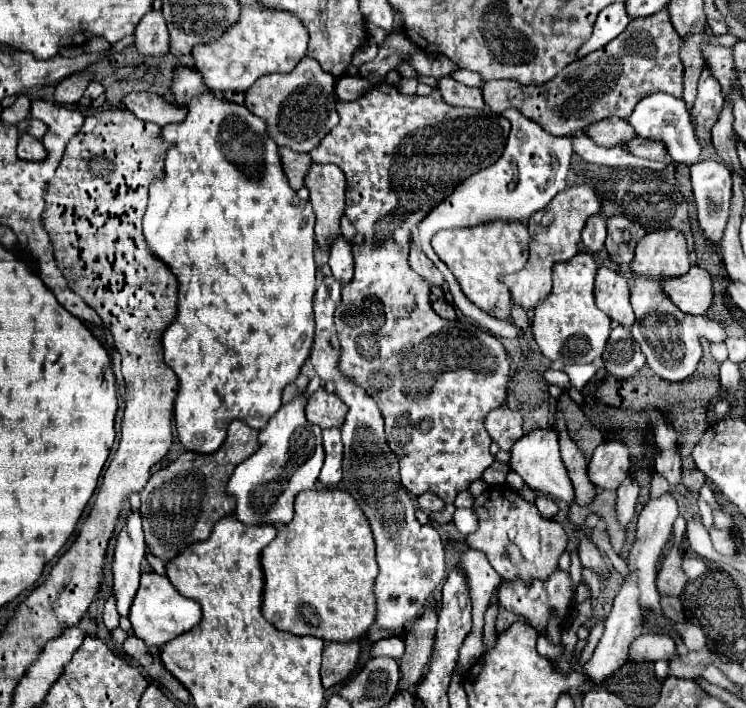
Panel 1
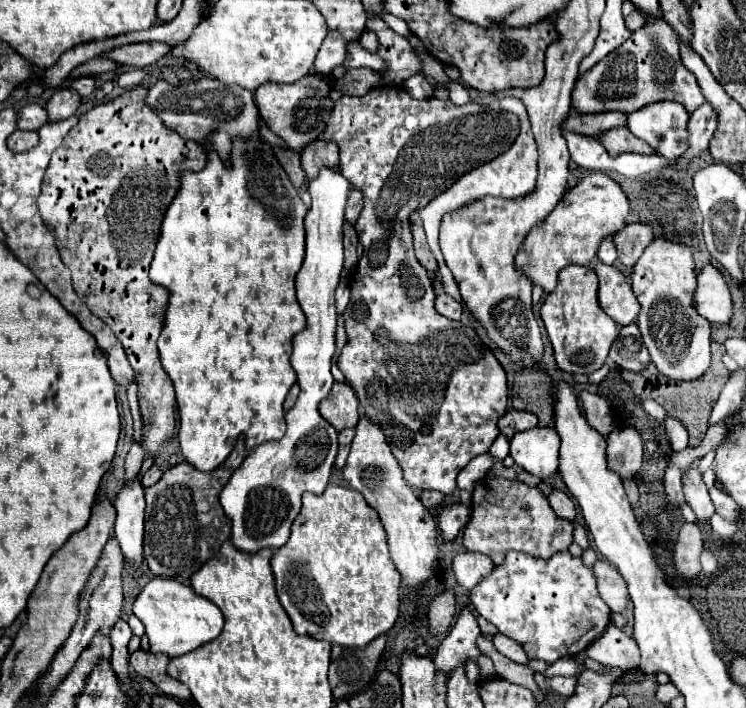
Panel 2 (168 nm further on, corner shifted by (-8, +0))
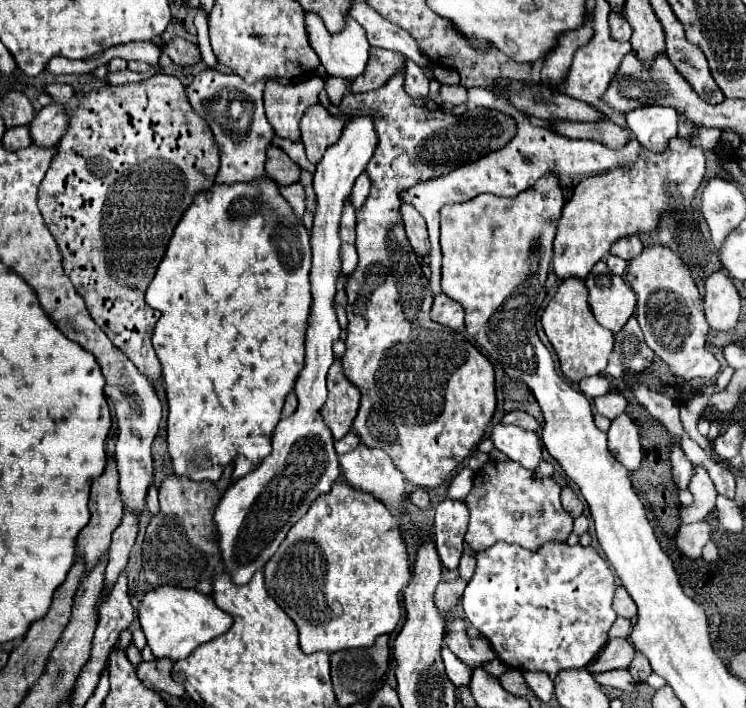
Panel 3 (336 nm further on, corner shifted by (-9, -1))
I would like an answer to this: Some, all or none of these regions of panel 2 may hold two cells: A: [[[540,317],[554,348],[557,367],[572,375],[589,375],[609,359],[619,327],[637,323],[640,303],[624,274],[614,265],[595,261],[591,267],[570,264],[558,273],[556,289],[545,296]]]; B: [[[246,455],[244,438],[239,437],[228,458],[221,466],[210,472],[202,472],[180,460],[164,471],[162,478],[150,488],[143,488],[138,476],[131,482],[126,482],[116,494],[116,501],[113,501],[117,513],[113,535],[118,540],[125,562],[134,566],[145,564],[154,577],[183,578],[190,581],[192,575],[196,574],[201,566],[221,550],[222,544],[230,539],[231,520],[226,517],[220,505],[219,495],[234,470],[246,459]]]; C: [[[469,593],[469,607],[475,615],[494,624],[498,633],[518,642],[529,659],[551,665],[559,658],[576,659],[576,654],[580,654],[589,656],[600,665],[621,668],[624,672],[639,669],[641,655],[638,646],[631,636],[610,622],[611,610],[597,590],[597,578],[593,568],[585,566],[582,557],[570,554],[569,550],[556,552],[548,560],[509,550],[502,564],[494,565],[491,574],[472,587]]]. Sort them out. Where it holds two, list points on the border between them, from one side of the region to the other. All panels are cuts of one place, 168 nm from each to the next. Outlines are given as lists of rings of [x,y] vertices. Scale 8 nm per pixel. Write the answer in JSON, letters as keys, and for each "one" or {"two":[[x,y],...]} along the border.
{"A":{"two":[[592,266],[597,276],[597,302],[618,327]]},"B":{"two":[[145,489],[142,543],[142,560],[144,563]]},"C":{"two":[[611,623],[597,638],[583,654]]}}

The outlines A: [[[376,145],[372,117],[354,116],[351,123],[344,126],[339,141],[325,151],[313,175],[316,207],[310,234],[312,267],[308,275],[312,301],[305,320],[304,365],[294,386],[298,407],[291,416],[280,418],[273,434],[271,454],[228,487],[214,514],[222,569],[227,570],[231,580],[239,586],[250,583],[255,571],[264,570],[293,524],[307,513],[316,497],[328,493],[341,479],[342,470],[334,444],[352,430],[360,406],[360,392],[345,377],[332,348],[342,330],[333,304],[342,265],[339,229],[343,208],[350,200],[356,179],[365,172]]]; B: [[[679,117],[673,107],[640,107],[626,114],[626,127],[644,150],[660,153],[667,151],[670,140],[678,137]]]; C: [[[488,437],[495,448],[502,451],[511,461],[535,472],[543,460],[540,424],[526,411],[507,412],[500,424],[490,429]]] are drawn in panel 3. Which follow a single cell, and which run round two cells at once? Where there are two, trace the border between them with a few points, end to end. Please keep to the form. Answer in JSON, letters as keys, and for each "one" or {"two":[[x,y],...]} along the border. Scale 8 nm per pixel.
{"A":{"two":[[335,360],[330,365],[326,375],[327,396],[320,407],[322,420],[335,440]]},"B":"one","C":{"two":[[500,424],[515,424],[527,430],[538,432]]}}

